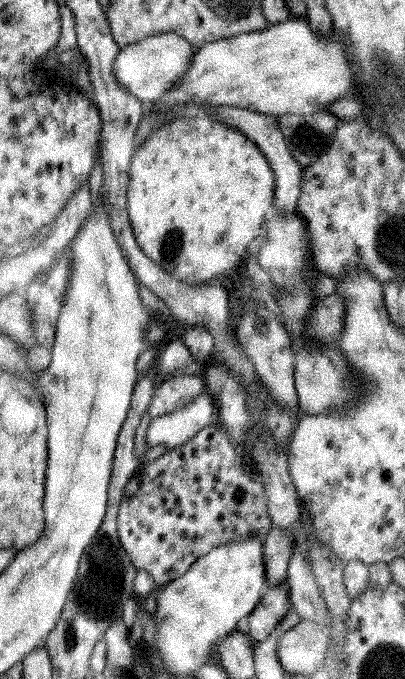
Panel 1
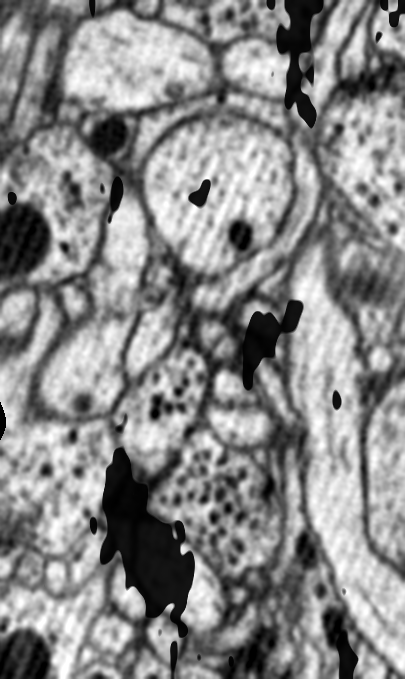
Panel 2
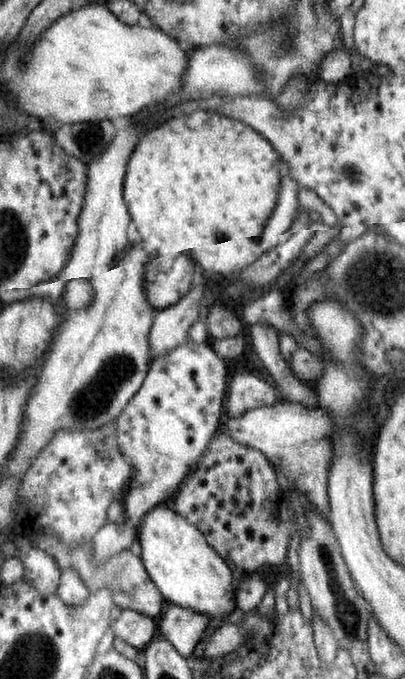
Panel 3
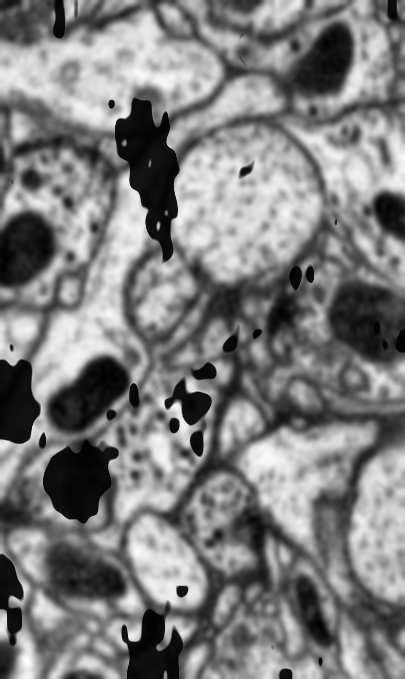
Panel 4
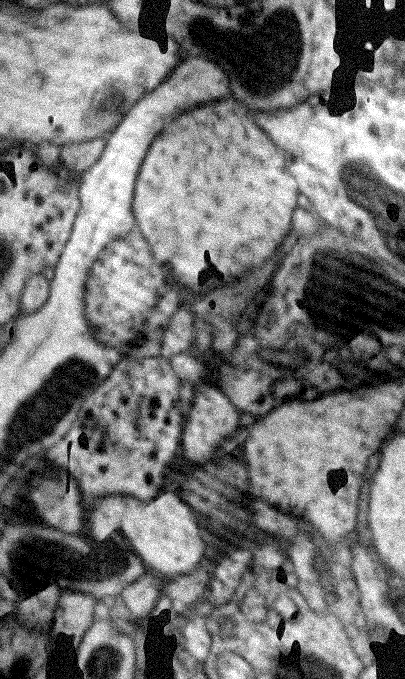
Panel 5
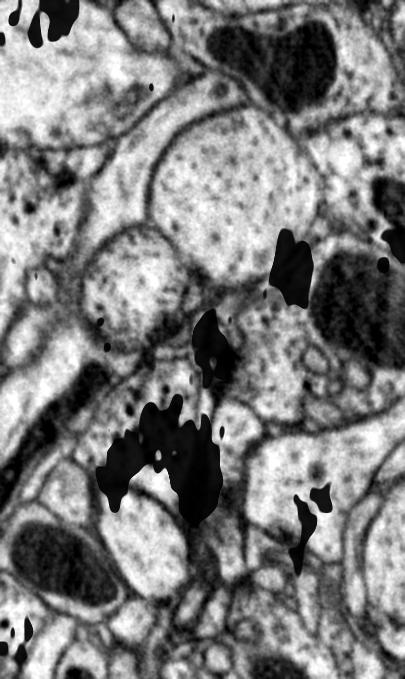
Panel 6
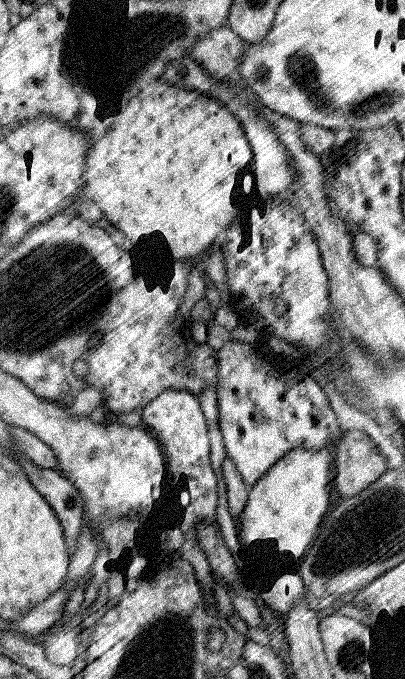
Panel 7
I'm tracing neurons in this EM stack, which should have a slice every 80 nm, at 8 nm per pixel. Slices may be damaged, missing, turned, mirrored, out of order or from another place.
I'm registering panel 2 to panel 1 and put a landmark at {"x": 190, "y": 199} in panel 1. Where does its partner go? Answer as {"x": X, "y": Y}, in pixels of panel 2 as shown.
{"x": 225, "y": 193}

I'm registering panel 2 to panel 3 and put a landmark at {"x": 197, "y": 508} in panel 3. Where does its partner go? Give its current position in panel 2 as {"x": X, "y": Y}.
{"x": 181, "y": 510}

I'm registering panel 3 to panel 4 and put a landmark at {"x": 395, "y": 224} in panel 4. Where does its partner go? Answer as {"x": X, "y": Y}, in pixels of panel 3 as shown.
{"x": 361, "y": 186}

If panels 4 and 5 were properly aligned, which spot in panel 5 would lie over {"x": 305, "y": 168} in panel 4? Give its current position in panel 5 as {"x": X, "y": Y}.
{"x": 269, "y": 154}

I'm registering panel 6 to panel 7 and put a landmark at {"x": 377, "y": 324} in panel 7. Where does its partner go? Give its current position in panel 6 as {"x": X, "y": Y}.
{"x": 27, "y": 352}

